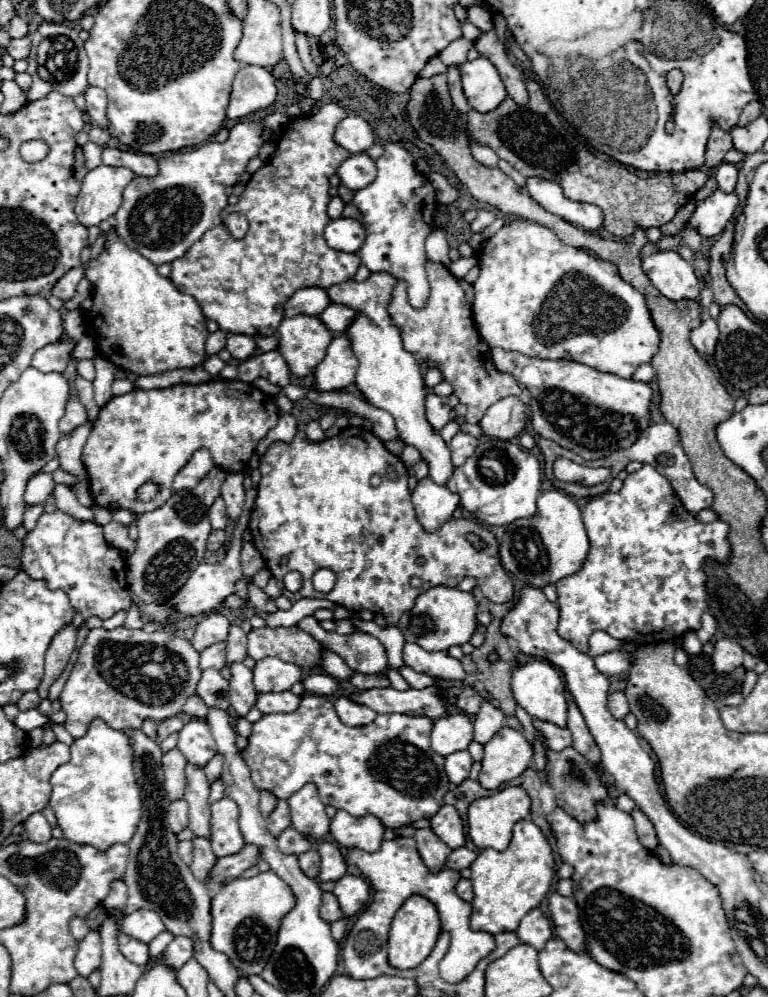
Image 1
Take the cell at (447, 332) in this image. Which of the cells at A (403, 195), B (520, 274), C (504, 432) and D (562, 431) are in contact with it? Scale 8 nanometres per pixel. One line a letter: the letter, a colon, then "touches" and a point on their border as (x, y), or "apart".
A: touches (406, 288)
B: touches (477, 328)
C: touches (499, 400)
D: touches (512, 375)

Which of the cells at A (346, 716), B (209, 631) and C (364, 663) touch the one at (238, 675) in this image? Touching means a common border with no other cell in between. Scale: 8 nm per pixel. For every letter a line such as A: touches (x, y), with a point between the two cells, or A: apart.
A: apart
B: apart
C: apart

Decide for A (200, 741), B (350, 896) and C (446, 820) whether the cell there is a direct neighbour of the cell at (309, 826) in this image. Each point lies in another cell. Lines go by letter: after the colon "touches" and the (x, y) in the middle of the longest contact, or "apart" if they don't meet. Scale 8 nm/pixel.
A: apart
B: apart
C: apart

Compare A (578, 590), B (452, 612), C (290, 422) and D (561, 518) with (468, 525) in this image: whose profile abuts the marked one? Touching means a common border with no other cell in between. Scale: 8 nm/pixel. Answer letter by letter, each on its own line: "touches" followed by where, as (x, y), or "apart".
A: apart
B: touches (423, 592)
C: touches (282, 441)
D: touches (500, 562)

